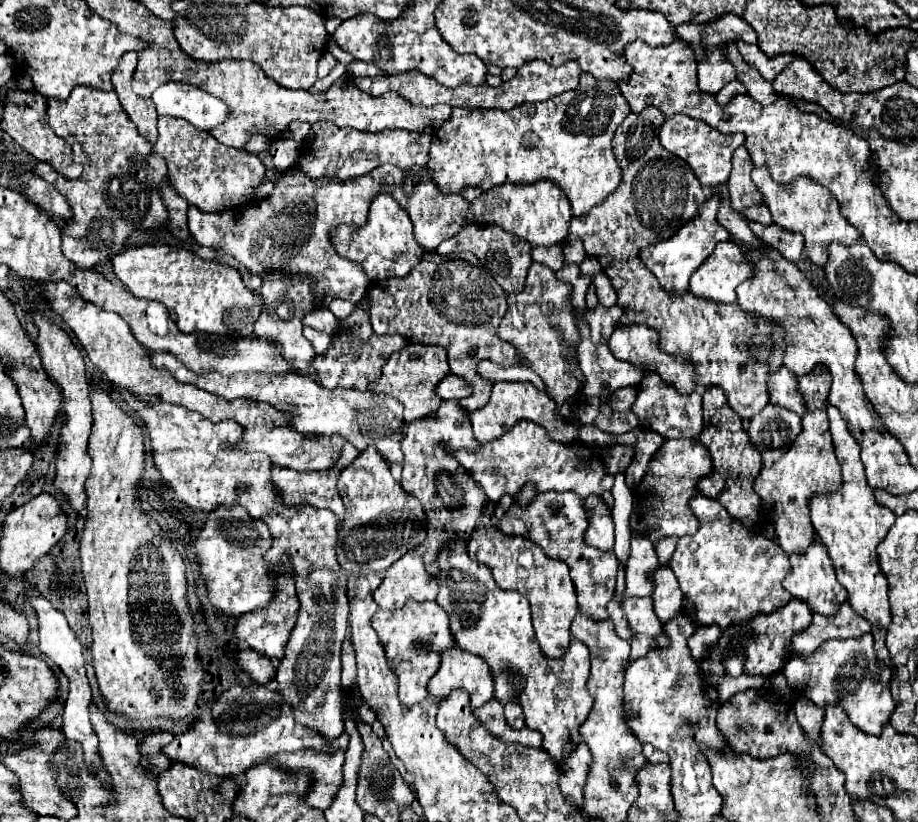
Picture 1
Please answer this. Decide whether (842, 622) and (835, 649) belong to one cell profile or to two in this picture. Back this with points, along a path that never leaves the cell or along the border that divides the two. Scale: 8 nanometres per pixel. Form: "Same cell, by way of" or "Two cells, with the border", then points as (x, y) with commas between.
Two cells, with the border (791, 655), (806, 657), (813, 654), (814, 650), (817, 650), (818, 646), (821, 646), (824, 642), (833, 639), (859, 638), (862, 634), (871, 632)

